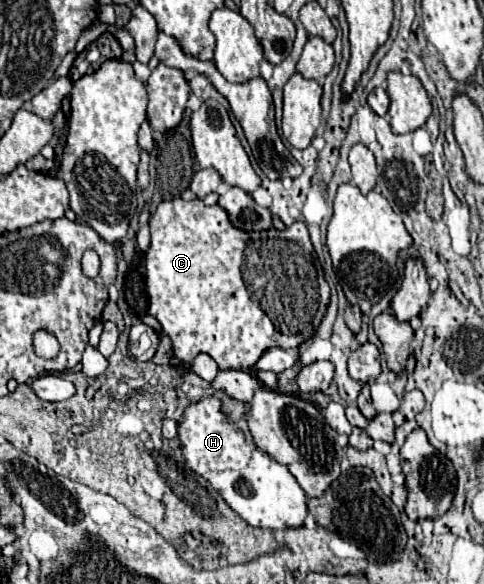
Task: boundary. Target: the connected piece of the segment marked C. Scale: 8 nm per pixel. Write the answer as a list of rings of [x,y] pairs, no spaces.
[[[171,199],[171,201],[161,201],[159,205],[157,205],[157,211],[155,211],[155,215],[151,217],[151,221],[149,221],[149,229],[151,229],[151,249],[147,251],[147,255],[145,255],[145,269],[147,269],[147,295],[149,295],[149,313],[153,315],[153,317],[157,317],[159,319],[159,323],[161,323],[161,327],[163,327],[163,331],[171,337],[171,341],[173,341],[173,355],[175,357],[179,357],[181,359],[181,365],[187,369],[189,365],[191,365],[191,361],[193,361],[193,357],[195,355],[199,355],[199,353],[209,353],[215,361],[217,361],[217,365],[219,365],[219,369],[243,369],[243,371],[251,371],[253,369],[253,365],[257,363],[257,359],[263,355],[263,351],[265,349],[269,349],[269,347],[281,347],[281,349],[295,349],[295,347],[299,347],[305,339],[309,339],[311,335],[313,335],[313,331],[317,329],[317,319],[315,319],[315,315],[311,315],[311,323],[309,325],[301,325],[299,323],[299,327],[295,327],[295,331],[293,333],[279,333],[279,329],[273,325],[273,321],[271,321],[271,317],[265,313],[265,309],[261,307],[261,305],[257,305],[257,303],[253,303],[253,299],[249,297],[249,293],[247,293],[247,287],[245,287],[245,283],[243,283],[243,277],[241,277],[241,263],[243,263],[243,251],[245,251],[245,245],[247,245],[247,241],[249,241],[249,235],[251,237],[255,237],[255,233],[259,235],[259,233],[265,233],[265,231],[261,232],[253,232],[253,233],[245,233],[245,231],[239,231],[239,229],[235,229],[231,223],[229,223],[229,217],[227,217],[227,213],[219,207],[219,205],[213,205],[213,207],[207,207],[201,199],[193,199],[193,201],[183,201],[183,199]]]

